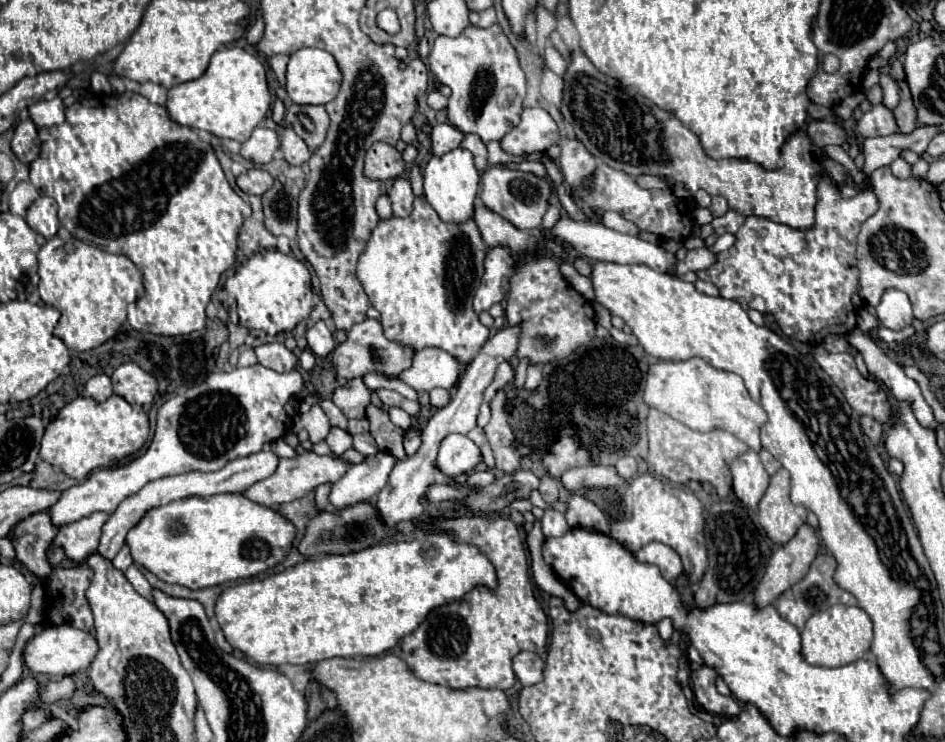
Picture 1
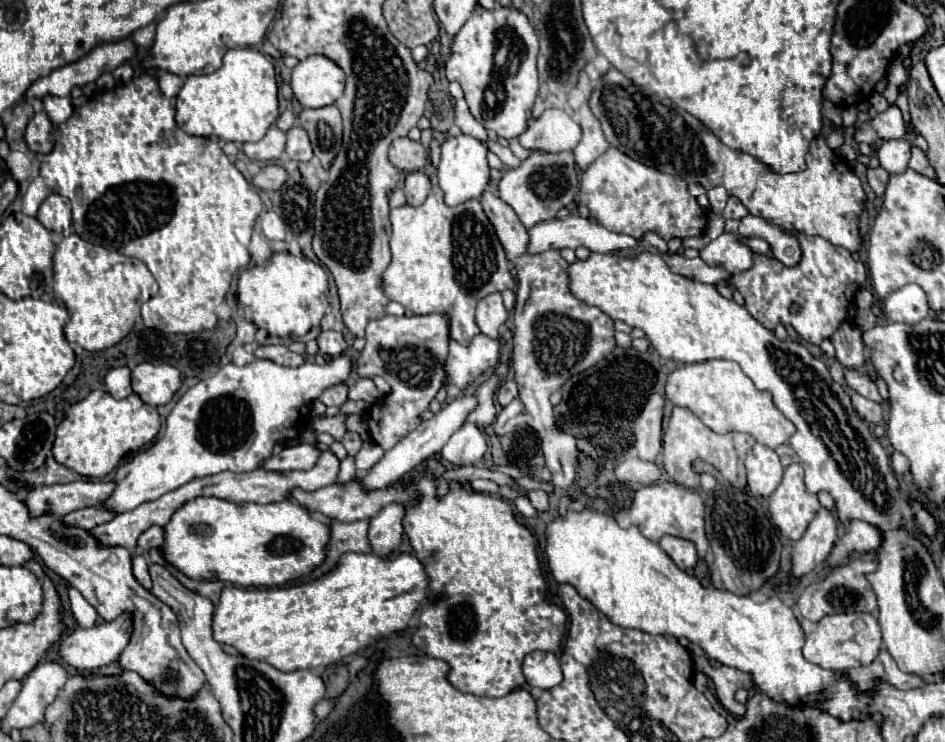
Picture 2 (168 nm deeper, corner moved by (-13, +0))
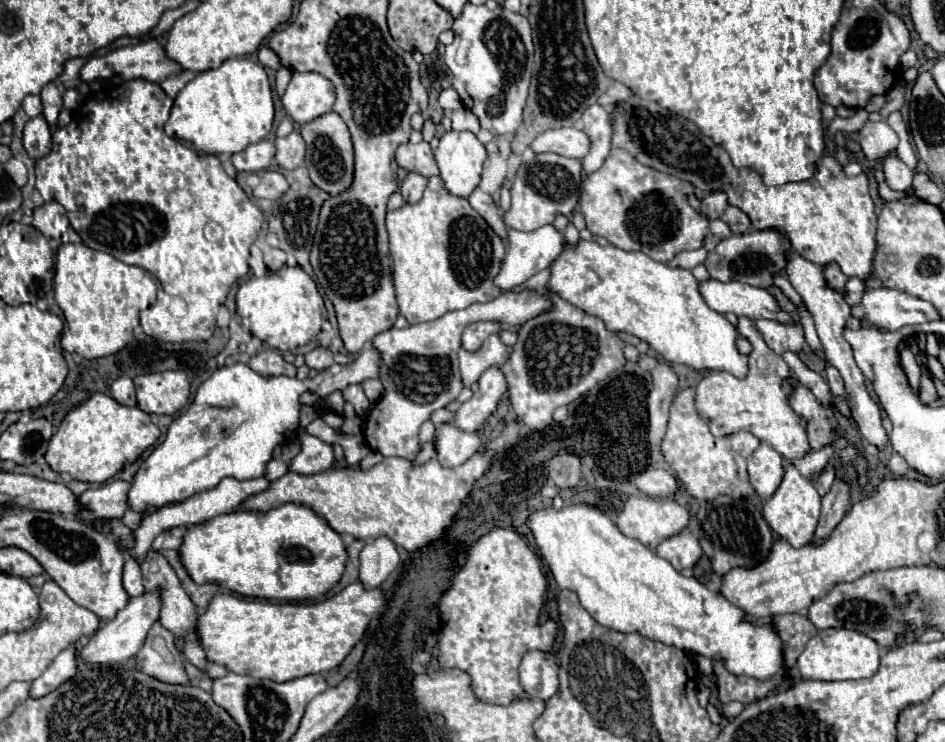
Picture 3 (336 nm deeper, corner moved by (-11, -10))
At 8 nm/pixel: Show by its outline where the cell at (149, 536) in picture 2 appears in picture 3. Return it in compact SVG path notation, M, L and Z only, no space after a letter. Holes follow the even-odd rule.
M174 528L174 530L166 530L160 536L156 536L152 550L160 552L160 550L168 550L168 548L178 548L182 544L182 536L184 536L186 528Z

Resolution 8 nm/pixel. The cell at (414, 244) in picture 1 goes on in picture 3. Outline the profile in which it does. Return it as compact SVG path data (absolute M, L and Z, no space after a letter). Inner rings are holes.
M432 176L420 202L404 204L398 210L386 214L386 228L390 236L390 256L394 262L394 288L400 314L410 324L420 324L436 320L448 310L460 310L474 302L490 302L502 294L494 284L494 276L500 272L502 260L506 256L504 242L494 234L486 220L470 206L468 200L460 200L444 192L440 176Z

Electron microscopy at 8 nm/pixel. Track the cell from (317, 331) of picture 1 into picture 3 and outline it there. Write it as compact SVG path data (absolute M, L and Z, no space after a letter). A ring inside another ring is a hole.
M318 346L306 354L306 364L308 364L308 368L314 368L314 370L326 370L334 364L334 356L328 348Z

